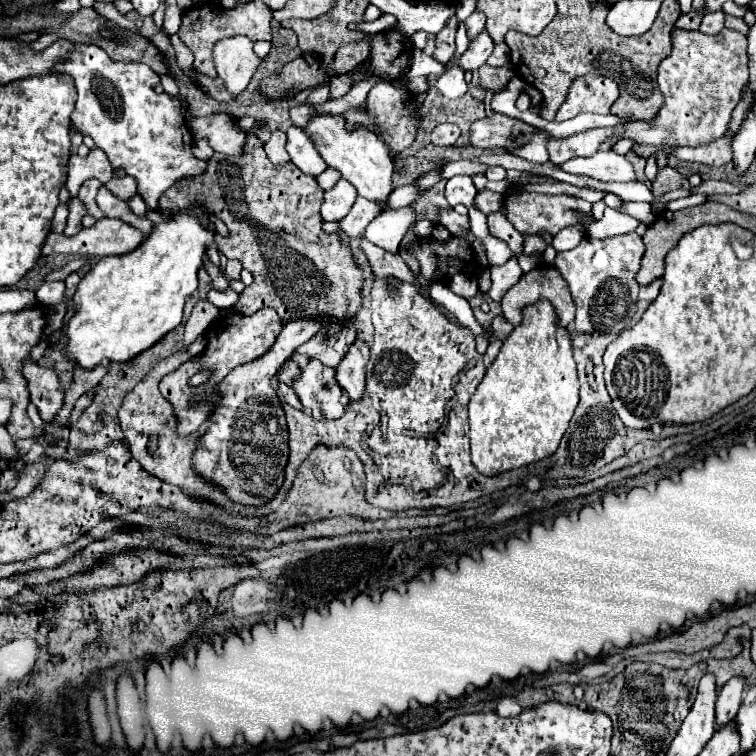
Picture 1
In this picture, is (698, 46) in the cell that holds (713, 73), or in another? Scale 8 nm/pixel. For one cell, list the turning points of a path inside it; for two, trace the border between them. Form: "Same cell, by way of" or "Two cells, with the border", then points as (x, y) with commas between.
Same cell, by way of (696, 57)

